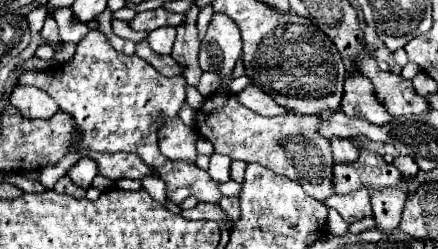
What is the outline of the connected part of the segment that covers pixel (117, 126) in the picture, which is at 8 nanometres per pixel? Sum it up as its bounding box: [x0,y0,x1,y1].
[20,30,220,204]

